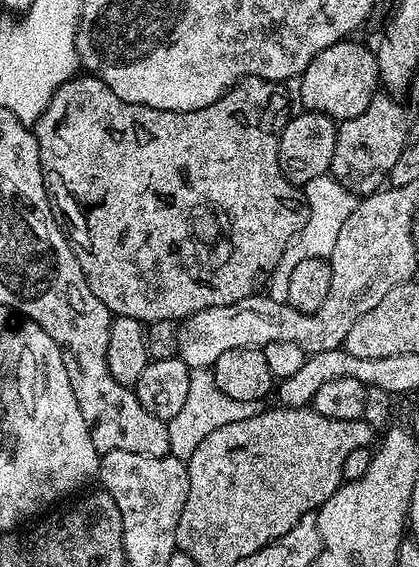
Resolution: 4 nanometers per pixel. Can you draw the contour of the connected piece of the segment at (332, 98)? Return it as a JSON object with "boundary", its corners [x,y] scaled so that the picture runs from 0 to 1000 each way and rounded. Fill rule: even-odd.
{"boundary":[[[850,67],[811,71],[797,81],[778,81],[768,95],[730,116],[730,123],[714,134],[716,176],[737,198],[778,201],[804,215],[847,208],[864,201],[874,187],[902,168],[909,153],[907,125],[897,108],[897,93],[885,83],[857,78]]]}

